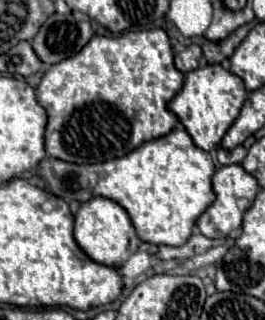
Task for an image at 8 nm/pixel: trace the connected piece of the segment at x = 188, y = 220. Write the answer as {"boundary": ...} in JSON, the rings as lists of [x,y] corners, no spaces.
{"boundary":[[[176,126],[170,134],[144,142],[140,148],[132,150],[130,154],[122,156],[122,158],[114,158],[110,162],[102,162],[102,164],[70,164],[58,158],[44,158],[38,164],[38,176],[44,178],[48,182],[48,190],[60,198],[64,198],[66,202],[70,202],[72,198],[78,198],[80,202],[86,202],[94,196],[104,196],[110,198],[114,202],[118,202],[128,214],[130,220],[136,228],[136,234],[140,236],[140,240],[150,242],[150,244],[166,244],[166,246],[182,246],[190,234],[192,228],[198,220],[198,216],[214,202],[214,190],[212,190],[212,176],[214,176],[216,168],[212,162],[212,156],[206,150],[200,150],[190,134],[182,128]]]}

